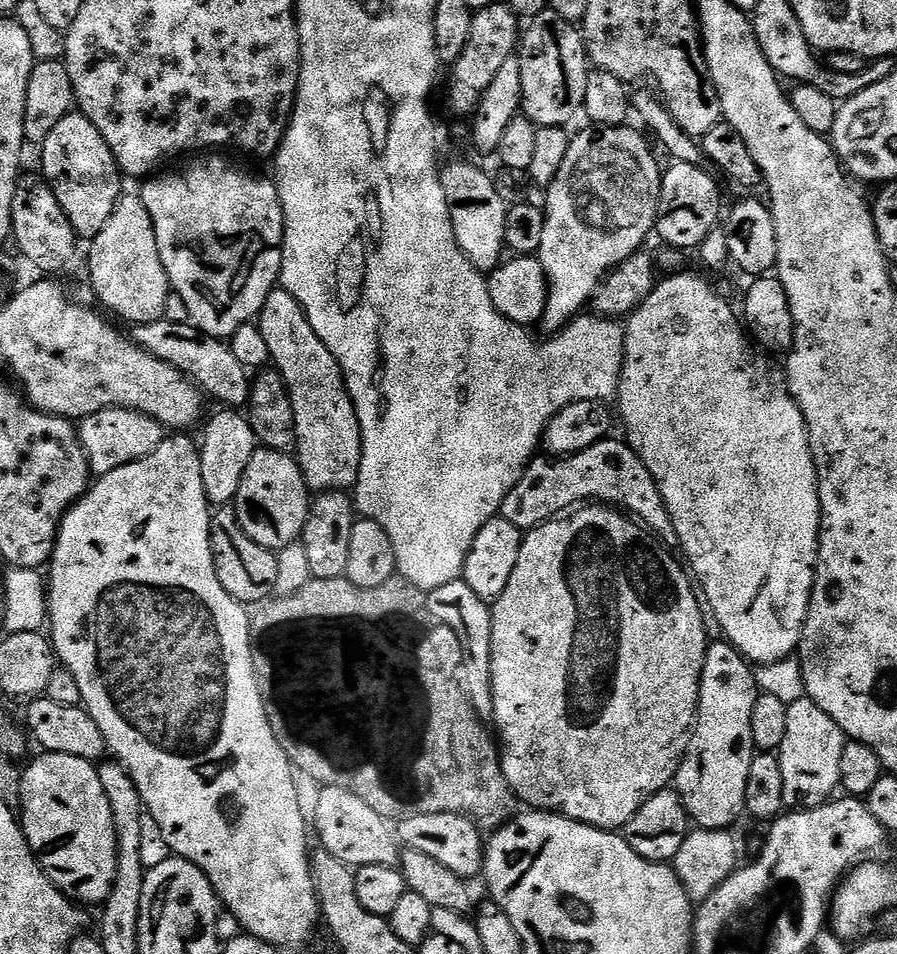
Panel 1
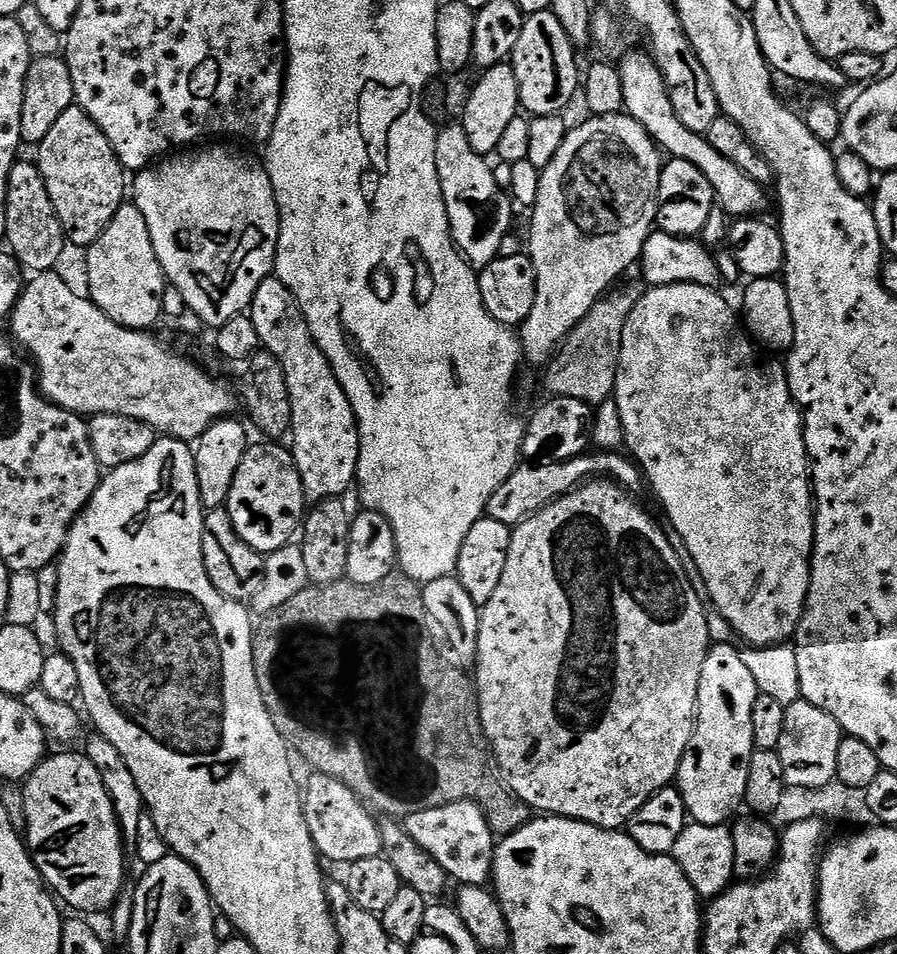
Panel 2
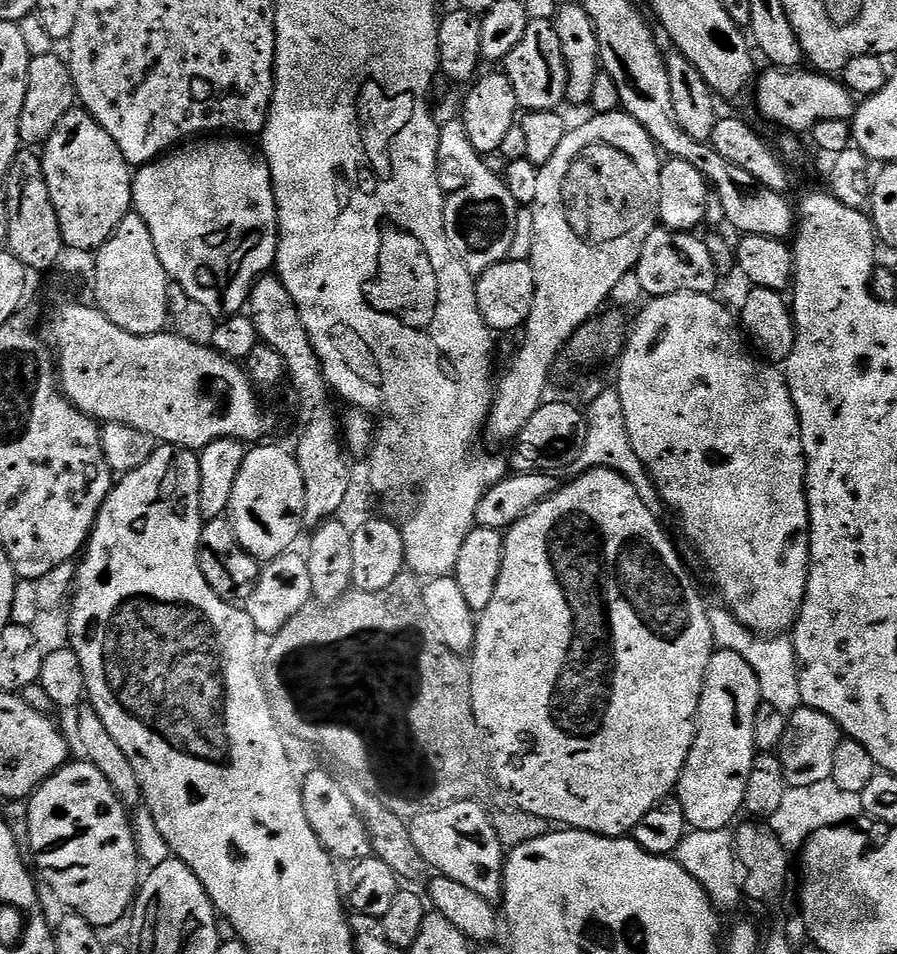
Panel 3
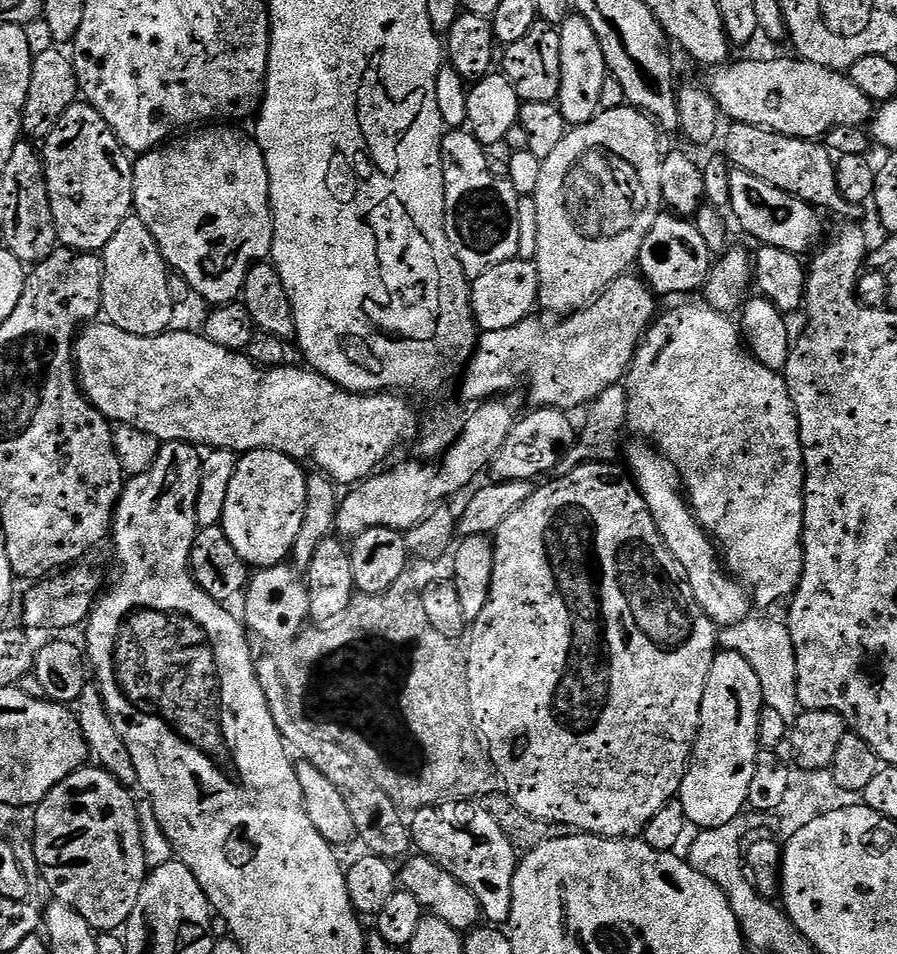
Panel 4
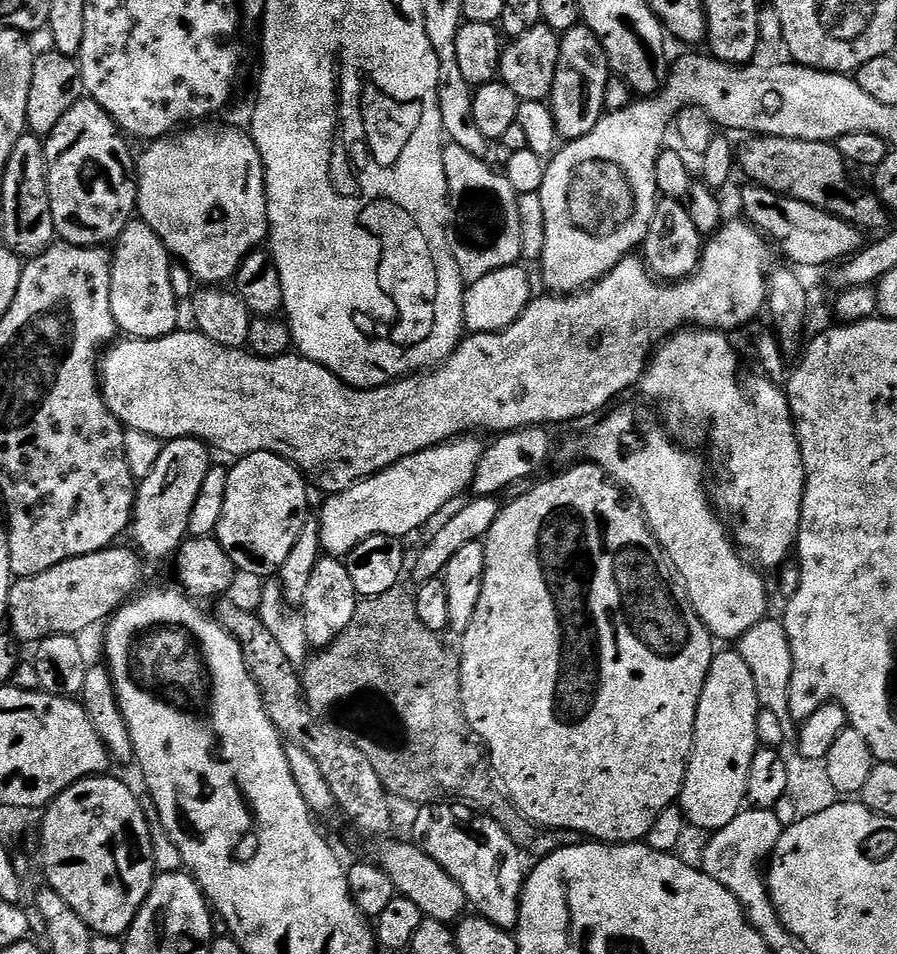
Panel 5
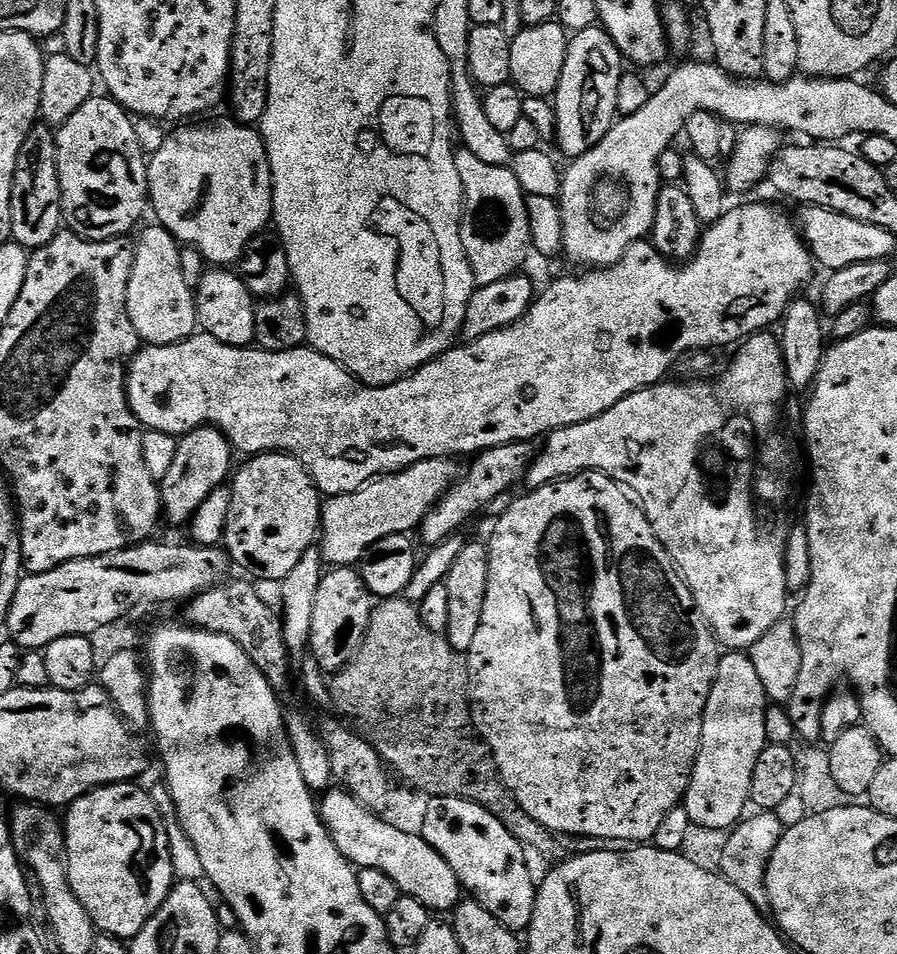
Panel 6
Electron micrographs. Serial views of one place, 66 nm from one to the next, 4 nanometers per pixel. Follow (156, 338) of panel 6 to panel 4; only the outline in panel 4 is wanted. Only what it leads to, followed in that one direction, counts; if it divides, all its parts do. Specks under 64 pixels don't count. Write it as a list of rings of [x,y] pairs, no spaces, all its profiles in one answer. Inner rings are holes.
[[[133,214],[118,226],[114,238],[102,250],[104,277],[102,278],[102,312],[107,323],[130,334],[161,336],[172,324],[174,301],[168,278],[170,269],[160,252],[154,234]]]

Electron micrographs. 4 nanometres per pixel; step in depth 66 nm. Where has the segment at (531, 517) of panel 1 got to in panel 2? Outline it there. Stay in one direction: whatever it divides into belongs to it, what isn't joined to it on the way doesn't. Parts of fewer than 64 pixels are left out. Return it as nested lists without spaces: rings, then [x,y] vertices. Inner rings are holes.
[[[594,452],[559,462],[521,463],[520,467],[514,470],[514,474],[510,474],[510,478],[506,478],[506,482],[502,482],[498,490],[494,490],[486,515],[503,524],[515,526],[550,506],[573,488],[579,488],[589,478],[607,478],[625,490],[633,490],[632,488],[642,484],[642,473],[635,460],[624,454],[619,456],[616,452]]]

